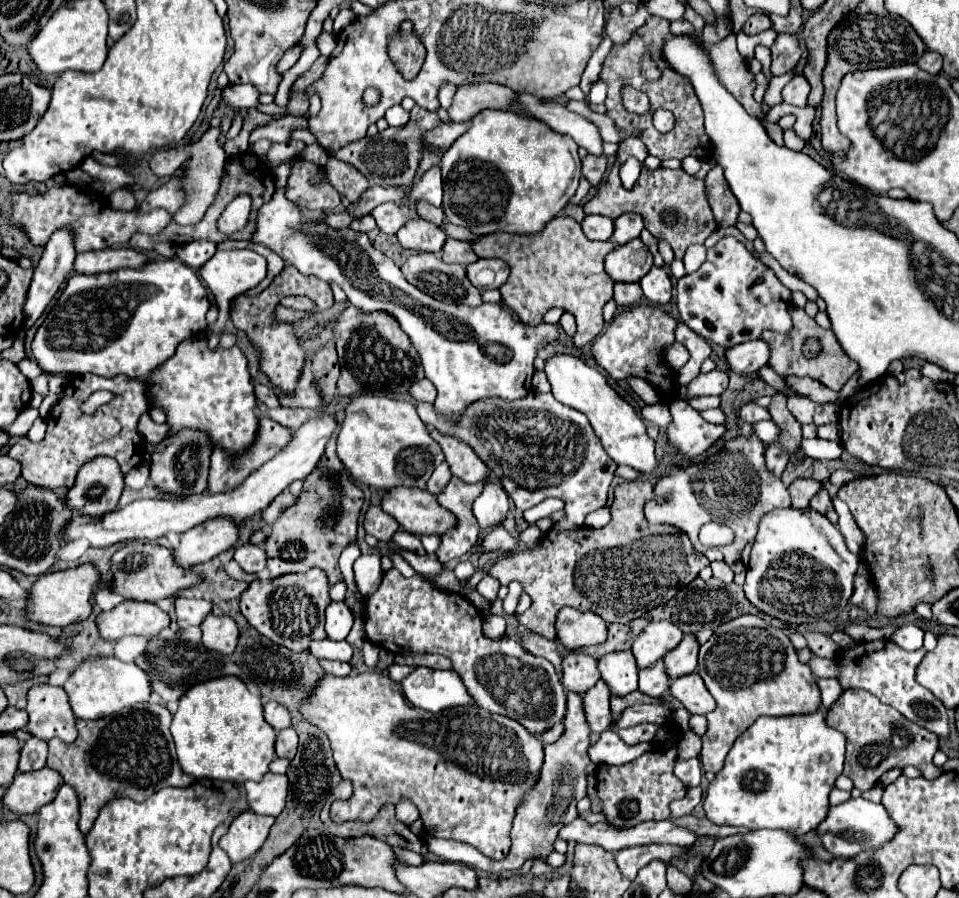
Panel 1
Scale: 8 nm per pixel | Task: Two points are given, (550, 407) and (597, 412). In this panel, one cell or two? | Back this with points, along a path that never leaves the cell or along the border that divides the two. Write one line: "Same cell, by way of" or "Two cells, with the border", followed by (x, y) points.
Two cells, with the border (551, 392), (558, 402), (563, 402), (566, 406), (571, 406), (588, 417), (604, 450), (606, 450), (608, 456), (617, 465)

